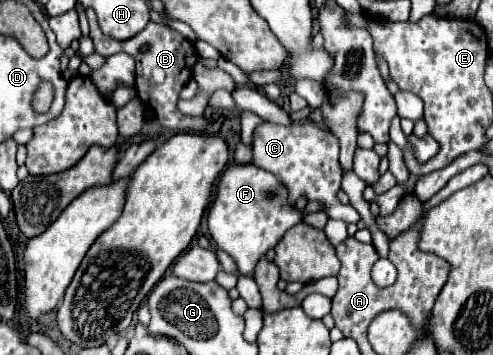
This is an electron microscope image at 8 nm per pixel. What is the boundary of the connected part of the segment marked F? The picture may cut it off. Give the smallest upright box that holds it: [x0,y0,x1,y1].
[209,164,301,276]

